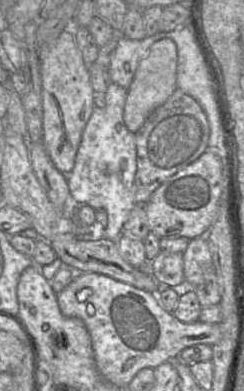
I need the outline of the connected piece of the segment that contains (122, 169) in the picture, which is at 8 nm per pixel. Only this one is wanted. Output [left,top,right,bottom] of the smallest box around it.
[63,84,137,240]

